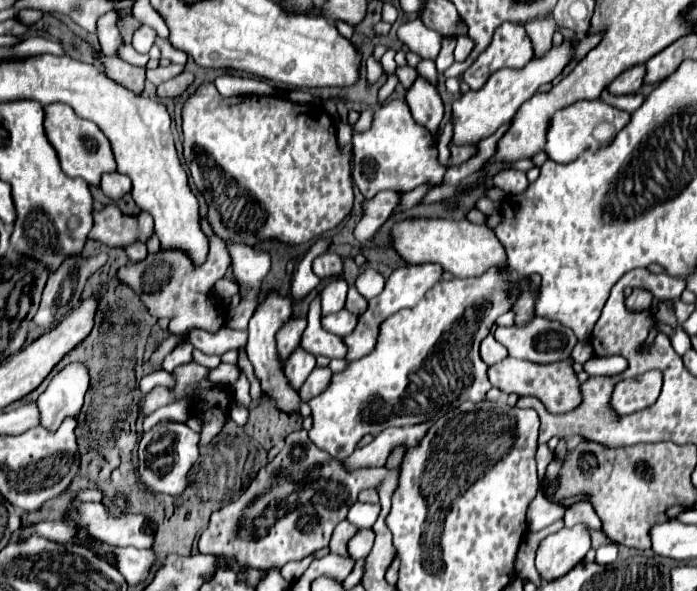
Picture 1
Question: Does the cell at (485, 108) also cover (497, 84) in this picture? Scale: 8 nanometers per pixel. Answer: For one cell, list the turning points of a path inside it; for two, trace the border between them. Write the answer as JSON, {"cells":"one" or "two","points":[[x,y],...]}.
{"cells":"one","points":[[488,94]]}

